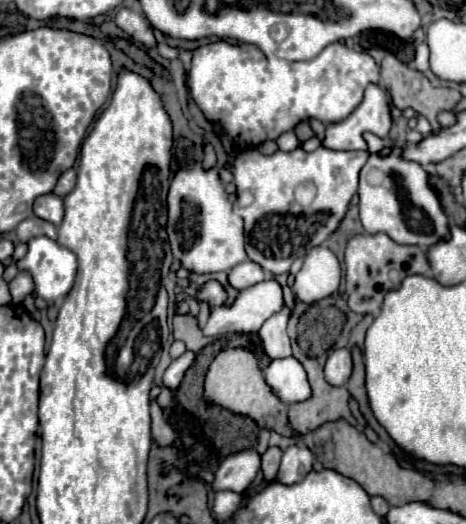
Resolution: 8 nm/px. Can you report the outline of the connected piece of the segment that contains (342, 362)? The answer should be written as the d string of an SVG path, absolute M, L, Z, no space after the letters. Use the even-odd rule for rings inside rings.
M346 348L334 350L330 354L330 358L326 360L324 374L326 374L326 380L332 386L344 386L348 382L350 374L352 374L352 356L350 356L350 350L346 350Z

